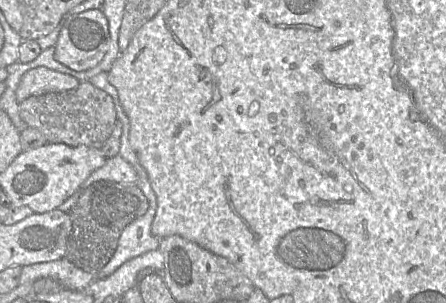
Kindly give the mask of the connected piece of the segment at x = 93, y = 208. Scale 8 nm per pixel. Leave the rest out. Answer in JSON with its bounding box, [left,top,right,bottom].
[65,180,149,273]

